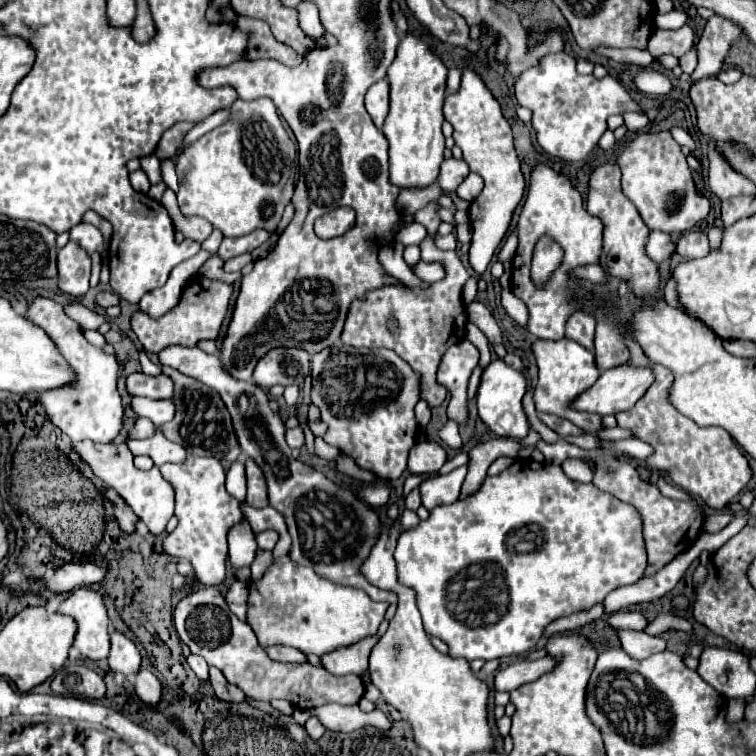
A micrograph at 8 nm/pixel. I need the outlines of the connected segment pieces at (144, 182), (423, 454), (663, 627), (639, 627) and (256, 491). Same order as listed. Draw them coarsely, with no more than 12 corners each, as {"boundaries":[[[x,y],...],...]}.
{"boundaries":[[[144,170],[130,174],[130,184],[136,192],[146,194],[150,188]],[[420,442],[410,452],[412,474],[436,474],[446,464],[440,444]],[[660,614],[650,624],[650,634],[658,636],[668,628],[692,632],[692,622]],[[637,611],[607,616],[614,627],[640,632],[648,625]],[[246,460],[248,496],[252,508],[268,506],[266,480],[258,464]]]}

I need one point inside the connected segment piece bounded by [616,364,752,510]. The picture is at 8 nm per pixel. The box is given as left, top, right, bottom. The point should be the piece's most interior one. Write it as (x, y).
(706, 463)

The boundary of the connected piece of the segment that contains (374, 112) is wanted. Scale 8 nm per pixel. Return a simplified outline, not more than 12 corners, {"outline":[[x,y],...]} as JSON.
{"outline":[[388,80],[370,86],[366,110],[376,126],[388,116]]}

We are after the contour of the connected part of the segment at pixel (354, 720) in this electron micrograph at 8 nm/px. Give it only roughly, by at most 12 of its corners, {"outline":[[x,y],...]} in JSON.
{"outline":[[326,704],[294,710],[304,724],[316,716],[326,730],[354,732],[362,726],[390,728],[382,710],[362,712],[358,706]]}

